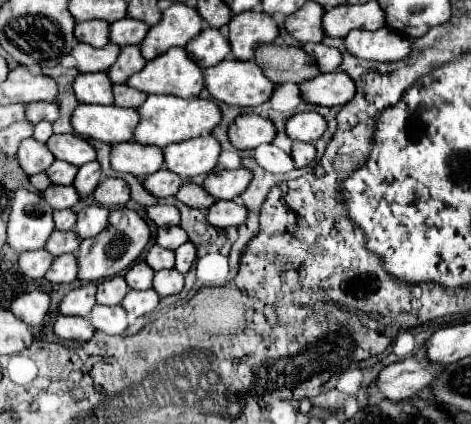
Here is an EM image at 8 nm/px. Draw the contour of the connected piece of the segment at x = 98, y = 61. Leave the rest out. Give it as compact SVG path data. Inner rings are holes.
M76 44L72 50L72 56L76 58L76 68L80 72L100 72L110 68L118 58L120 46L118 44L106 44L104 48L94 48L90 44Z

